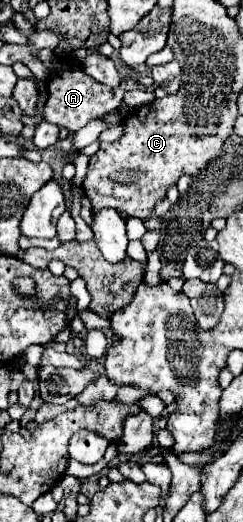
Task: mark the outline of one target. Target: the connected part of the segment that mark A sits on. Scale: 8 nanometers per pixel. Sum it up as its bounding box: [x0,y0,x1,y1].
[44,53,124,133]

